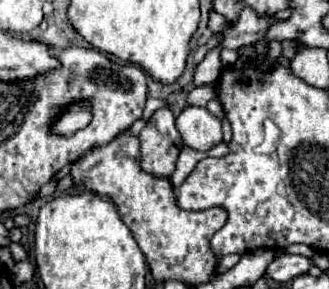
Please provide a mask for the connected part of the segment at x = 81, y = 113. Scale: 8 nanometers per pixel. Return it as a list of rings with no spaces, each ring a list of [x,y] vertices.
[[[79,102],[79,104],[71,104],[67,108],[67,112],[63,112],[55,122],[53,122],[53,132],[57,134],[73,134],[77,132],[79,128],[85,128],[87,124],[91,122],[91,112],[89,112],[89,106],[87,102]]]

